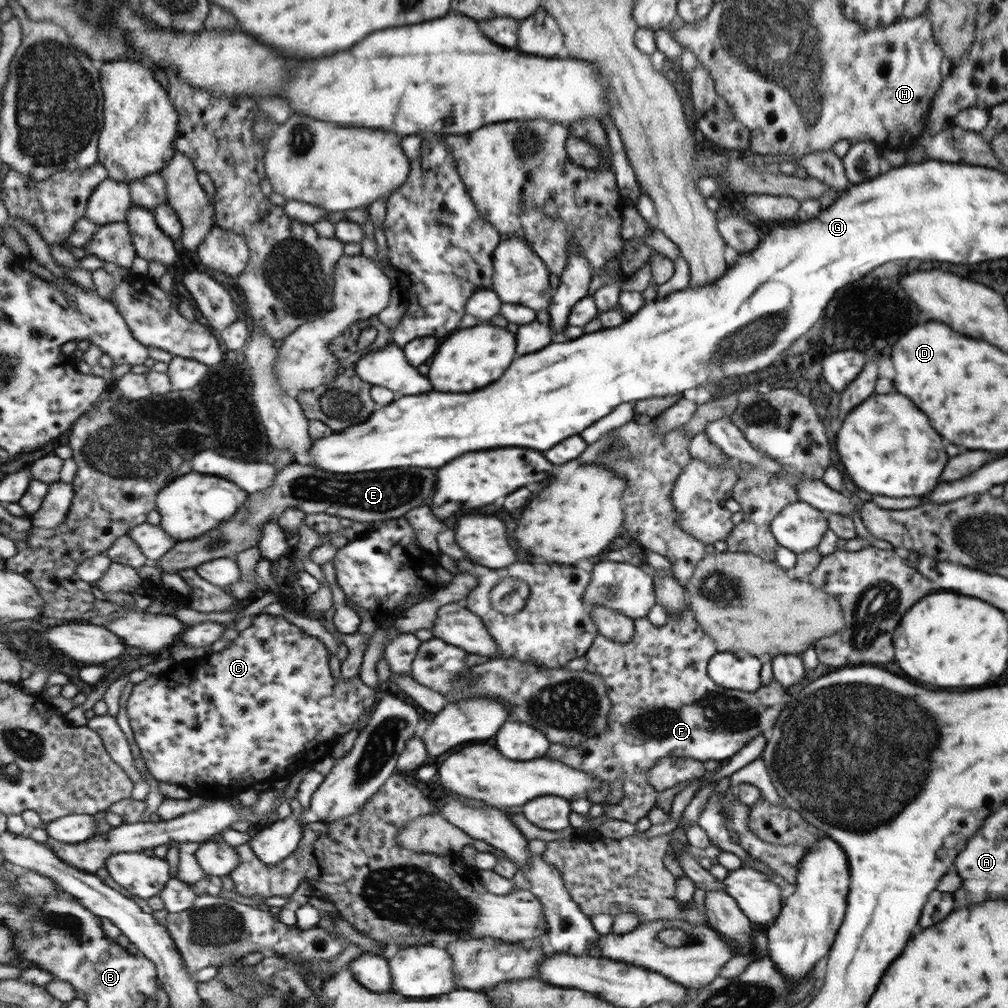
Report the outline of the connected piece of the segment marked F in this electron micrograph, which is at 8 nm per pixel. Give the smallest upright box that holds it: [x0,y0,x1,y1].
[545,601,786,825]

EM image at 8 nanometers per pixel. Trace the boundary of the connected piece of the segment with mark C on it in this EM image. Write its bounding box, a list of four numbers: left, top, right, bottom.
[128,613,376,802]

